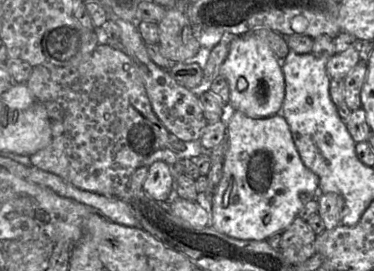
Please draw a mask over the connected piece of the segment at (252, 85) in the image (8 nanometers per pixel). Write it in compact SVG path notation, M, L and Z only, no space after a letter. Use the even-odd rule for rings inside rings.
M254 35L235 36L229 44L229 52L220 67L219 75L228 82L229 105L234 111L240 111L253 119L267 118L281 112L285 97L282 62L261 38ZM240 78L247 80L247 89L238 90Z

